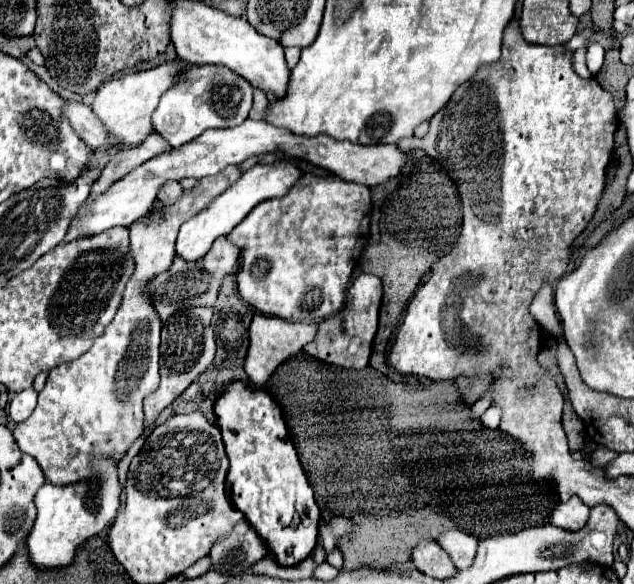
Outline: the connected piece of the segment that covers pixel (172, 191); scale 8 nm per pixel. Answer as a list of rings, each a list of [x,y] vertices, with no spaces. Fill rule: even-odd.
[[[166,181],[164,187],[160,187],[158,191],[158,199],[164,203],[174,203],[180,199],[180,195],[182,195],[182,187],[178,181]]]

